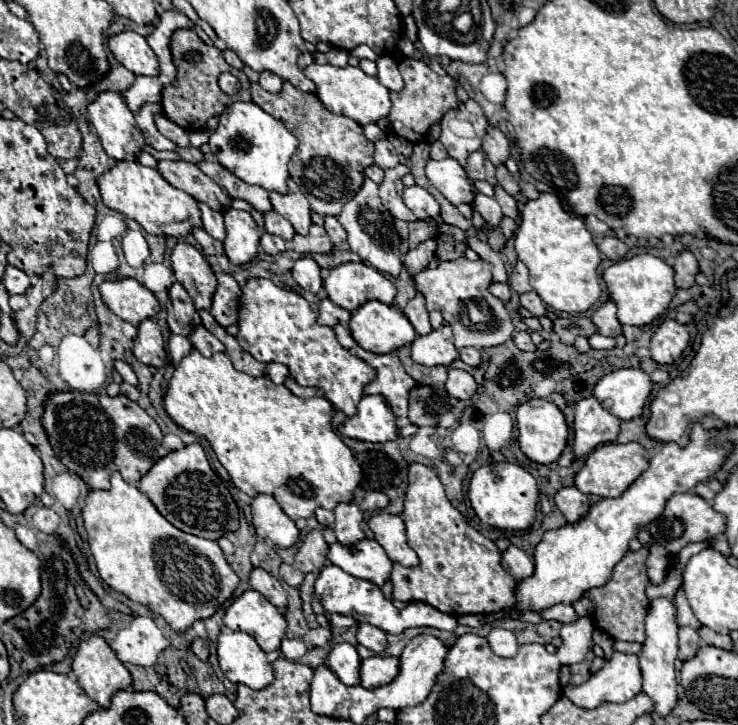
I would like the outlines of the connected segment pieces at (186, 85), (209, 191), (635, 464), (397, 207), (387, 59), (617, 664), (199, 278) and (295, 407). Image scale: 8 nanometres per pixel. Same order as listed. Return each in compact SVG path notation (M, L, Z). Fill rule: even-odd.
M178 29L172 35L172 57L174 63L178 67L178 79L174 85L166 87L162 91L162 109L164 115L178 123L182 129L186 131L198 131L206 125L206 121L210 117L218 117L226 105L234 103L234 101L250 101L250 81L248 77L240 71L230 67L224 57L222 51L216 49L214 45L206 45L196 33L194 29ZM190 53L192 53L192 61L190 61ZM220 73L232 73L238 77L238 81L242 83L242 89L236 95L226 95L222 91L222 105L220 105L220 87L218 87L218 77Z
M184 159L160 161L158 171L170 185L174 185L174 187L182 189L184 193L192 195L194 199L206 203L214 211L224 213L230 209L232 199L220 189L218 183L208 179L208 175L204 175L200 171L200 167L196 167L196 163L190 163Z
M632 441L632 443L606 443L596 447L588 457L586 457L586 465L582 467L582 471L576 475L576 487L582 493L592 493L598 497L620 497L638 477L642 471L648 469L648 453L646 449Z
M404 161L392 169L386 171L384 181L380 183L380 199L382 205L392 213L394 219L402 219L402 221L416 221L416 215L412 215L412 211L404 205L402 201L402 177L410 173L410 169L404 165Z
M380 55L376 65L378 65L378 79L384 87L388 87L388 91L400 91L404 87L398 63L390 55Z
M614 651L610 659L604 661L604 667L596 671L584 685L568 685L564 687L564 695L578 707L584 709L594 709L606 701L610 703L624 703L632 699L636 693L642 691L642 675L640 675L640 665L638 665L638 655L632 653L620 653Z
M178 243L170 259L178 283L190 293L196 309L210 309L216 291L216 277L204 255L188 243Z
M192 349L192 353L180 361L170 379L164 407L176 425L190 433L204 435L212 443L220 463L226 467L240 491L244 491L248 497L256 497L260 493L272 495L292 521L302 517L310 519L318 507L334 509L342 501L352 501L354 491L362 481L362 465L332 427L334 407L328 403L328 399L300 399L284 385L274 385L266 375L250 377L240 373L232 367L226 353L216 353L206 359L200 355L200 351Z

